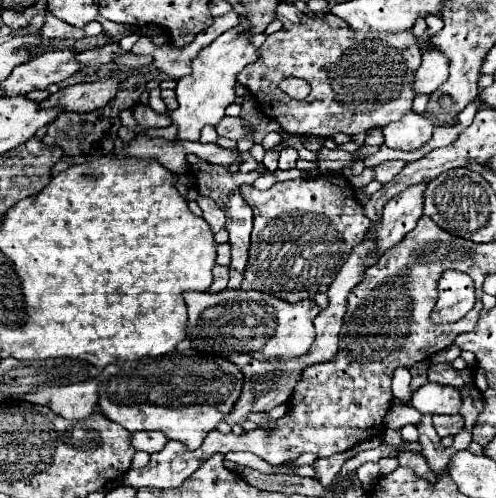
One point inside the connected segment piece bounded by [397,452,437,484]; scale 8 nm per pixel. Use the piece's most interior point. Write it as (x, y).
(414, 460)

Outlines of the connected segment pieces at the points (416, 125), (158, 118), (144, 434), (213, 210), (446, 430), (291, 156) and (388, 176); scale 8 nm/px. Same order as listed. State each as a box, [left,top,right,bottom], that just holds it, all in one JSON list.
[[383,112,433,152],[133,104,171,128],[131,430,167,454],[197,194,225,232],[433,416,463,436],[279,148,297,170],[371,160,405,184]]

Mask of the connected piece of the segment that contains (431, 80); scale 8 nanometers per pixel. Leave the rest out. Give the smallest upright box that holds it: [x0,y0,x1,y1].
[415,30,449,94]

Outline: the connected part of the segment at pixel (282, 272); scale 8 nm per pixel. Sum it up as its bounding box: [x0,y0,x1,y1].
[241,176,371,302]

